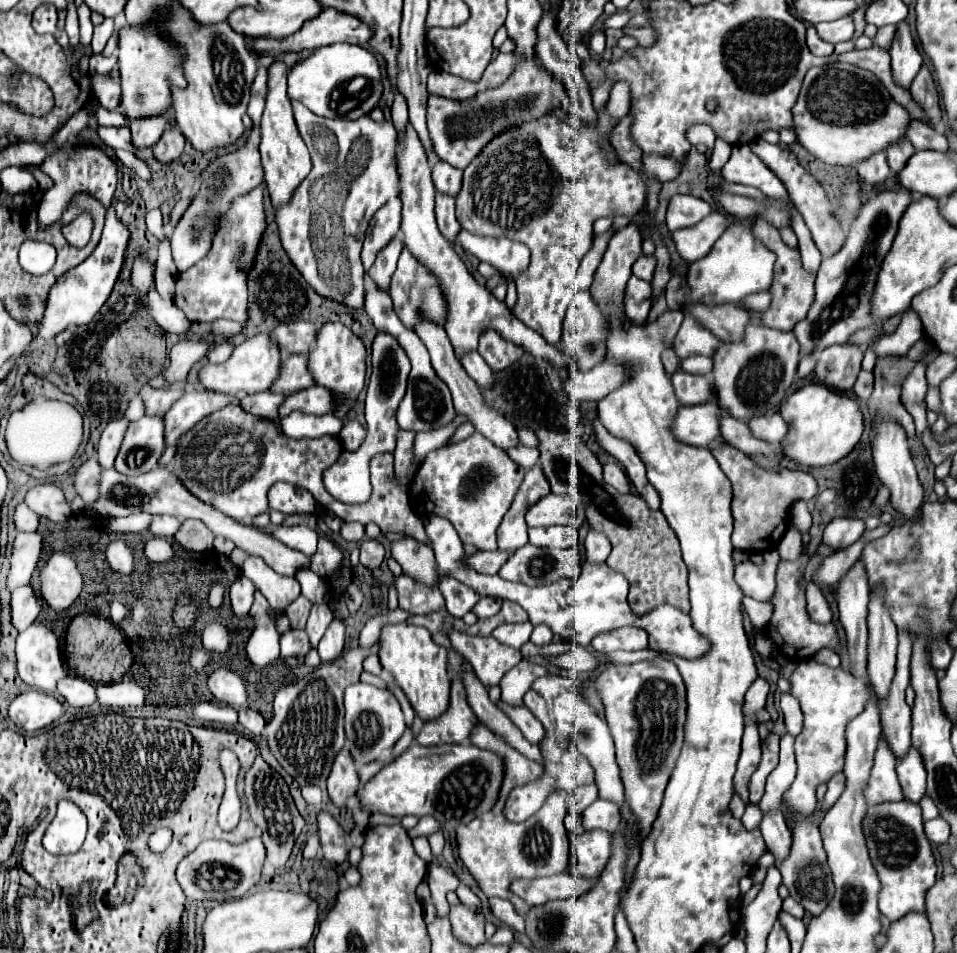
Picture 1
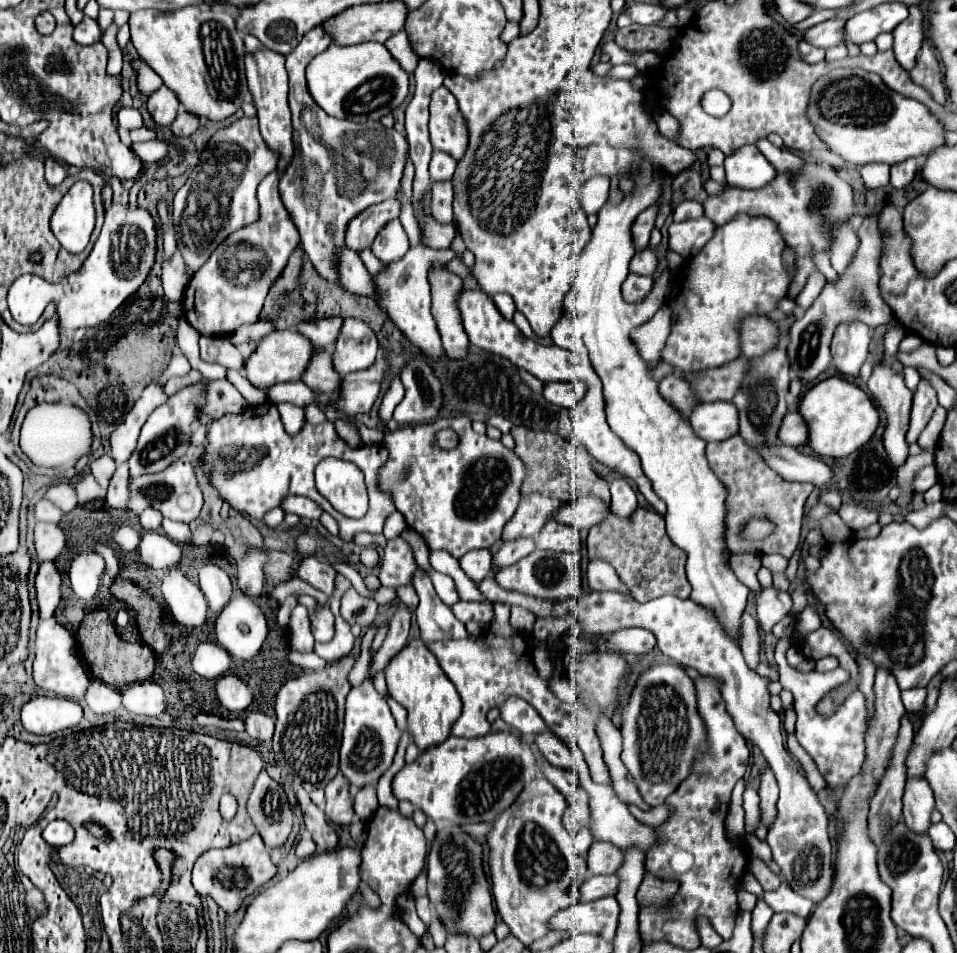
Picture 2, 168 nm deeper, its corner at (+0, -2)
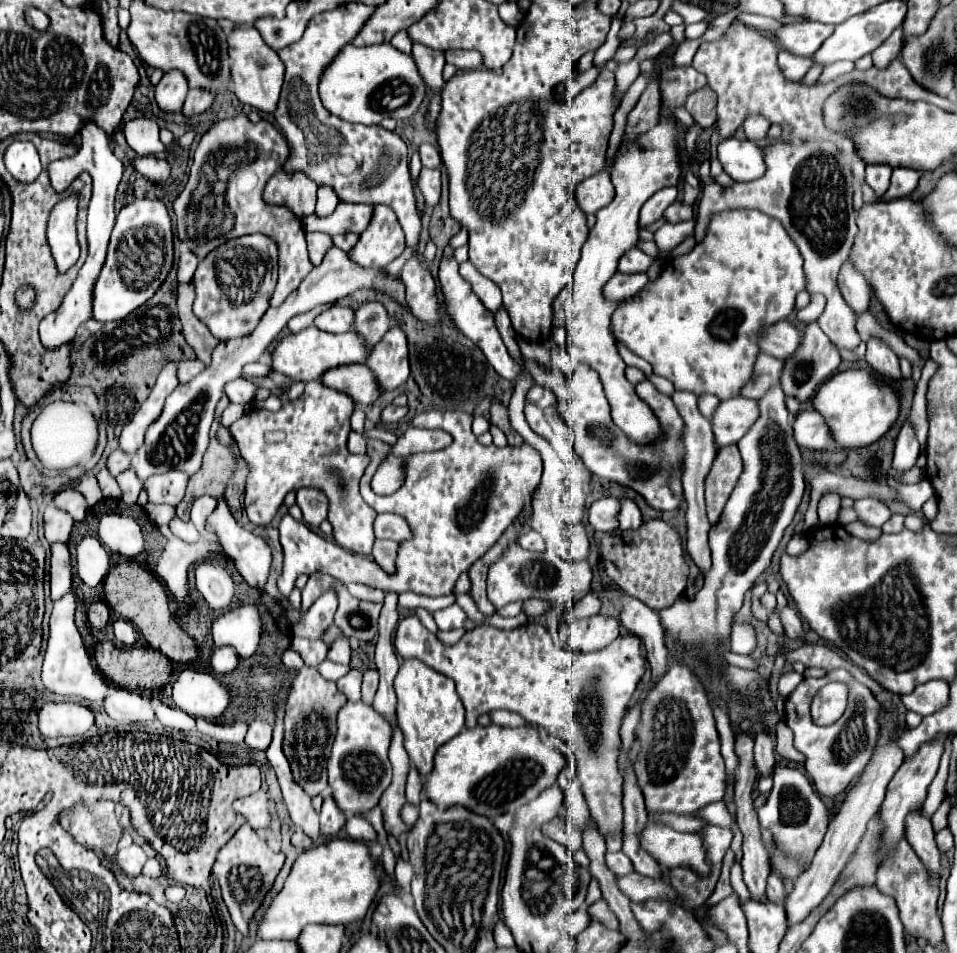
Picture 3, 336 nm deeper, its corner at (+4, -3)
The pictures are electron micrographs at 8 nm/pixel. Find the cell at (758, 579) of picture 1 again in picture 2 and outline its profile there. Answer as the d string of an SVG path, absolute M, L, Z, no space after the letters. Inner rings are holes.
M773 586L761 588L755 592L755 602L757 602L757 622L759 628L765 636L771 634L771 628L791 612L791 596L789 592L777 590Z

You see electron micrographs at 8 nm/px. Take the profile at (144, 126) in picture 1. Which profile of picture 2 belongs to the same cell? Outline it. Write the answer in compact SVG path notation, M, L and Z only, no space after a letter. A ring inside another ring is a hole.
M161 86L157 92L153 92L149 96L147 110L149 110L151 118L155 120L155 124L169 126L179 112L179 100L167 86Z

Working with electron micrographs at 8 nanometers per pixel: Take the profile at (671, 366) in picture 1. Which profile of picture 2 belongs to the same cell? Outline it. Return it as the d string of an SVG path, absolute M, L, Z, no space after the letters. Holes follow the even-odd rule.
M669 374L669 376L665 376L665 378L661 380L659 392L661 392L661 396L663 396L665 400L669 400L683 416L689 416L691 410L693 410L693 406L697 404L697 402L693 400L691 388L689 388L681 378L677 378L675 374Z

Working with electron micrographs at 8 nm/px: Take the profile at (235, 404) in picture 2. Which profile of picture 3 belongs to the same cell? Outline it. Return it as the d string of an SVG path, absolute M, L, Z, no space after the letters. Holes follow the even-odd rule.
M243 377L227 383L225 387L225 393L229 395L231 403L241 403L241 405L249 405L253 399L255 399L255 393L257 393L259 385L253 383L253 381L247 381Z

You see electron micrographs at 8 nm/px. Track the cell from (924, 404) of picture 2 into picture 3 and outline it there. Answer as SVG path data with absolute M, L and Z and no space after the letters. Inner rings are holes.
M905 421L897 443L895 443L895 457L893 457L893 469L897 471L909 471L915 467L919 457L919 443L915 439L915 431L911 421Z

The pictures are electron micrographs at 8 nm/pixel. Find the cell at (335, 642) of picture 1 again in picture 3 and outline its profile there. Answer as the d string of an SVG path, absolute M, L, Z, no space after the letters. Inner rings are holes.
M327 589L313 607L303 613L303 619L299 625L293 627L293 633L307 639L321 639L325 629L333 623L333 615L337 611L337 593L335 589Z

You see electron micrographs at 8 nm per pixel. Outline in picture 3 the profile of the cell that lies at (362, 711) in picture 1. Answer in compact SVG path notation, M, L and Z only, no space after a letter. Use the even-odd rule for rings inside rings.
M349 701L341 707L337 715L337 735L327 761L327 775L333 799L343 813L363 815L379 805L383 791L391 783L391 763L387 759L389 743L391 727L371 705Z

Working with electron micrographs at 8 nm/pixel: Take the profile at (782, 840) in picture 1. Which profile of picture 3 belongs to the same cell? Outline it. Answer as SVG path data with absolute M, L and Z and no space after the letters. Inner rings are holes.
M761 731L755 735L755 767L761 775L769 773L769 769L775 765L775 743L767 731Z

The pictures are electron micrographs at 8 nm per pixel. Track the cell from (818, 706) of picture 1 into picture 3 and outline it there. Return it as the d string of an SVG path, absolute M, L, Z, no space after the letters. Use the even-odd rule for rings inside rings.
M835 669L821 679L803 679L797 689L785 699L785 723L791 725L791 731L795 733L795 747L805 755L807 775L811 777L819 795L835 799L843 795L853 779L863 773L863 767L869 763L879 737L879 711L881 703L875 699L875 695L843 669ZM829 681L841 681L849 687L849 703L837 723L829 727L819 727L813 725L809 707L815 693Z

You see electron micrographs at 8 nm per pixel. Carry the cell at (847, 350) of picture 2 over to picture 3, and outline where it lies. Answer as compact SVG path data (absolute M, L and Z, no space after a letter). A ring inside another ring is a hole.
M783 139L765 145L763 161L767 165L767 171L761 179L733 183L731 187L721 187L717 183L709 183L703 187L703 197L697 209L695 239L703 239L711 215L727 209L759 209L769 217L779 219L805 261L803 269L806 290L809 293L821 293L827 299L827 307L821 315L819 327L831 339L831 343L835 343L835 347L851 351L859 345L861 339L855 329L855 313L845 303L837 287L837 273L847 261L849 249L857 235L851 165L835 143L799 139Z

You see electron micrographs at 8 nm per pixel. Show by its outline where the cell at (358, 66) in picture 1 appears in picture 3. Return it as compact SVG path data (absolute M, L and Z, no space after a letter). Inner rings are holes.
M391 43L371 47L349 45L343 47L343 51L333 59L331 67L323 71L319 93L323 105L333 115L351 123L379 125L385 117L413 117L425 99L427 85L423 85L423 79L415 67L415 59L411 55L403 55L401 51L391 47ZM397 97L403 97L403 105L393 107Z

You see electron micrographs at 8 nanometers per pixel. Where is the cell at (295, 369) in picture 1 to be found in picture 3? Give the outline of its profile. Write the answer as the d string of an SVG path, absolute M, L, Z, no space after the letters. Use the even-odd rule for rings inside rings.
M363 363L335 367L335 369L327 371L321 377L321 381L327 387L333 387L337 391L351 395L363 407L373 405L377 401L377 397L381 395L381 387L379 387L373 371L367 369L367 365L363 365Z

